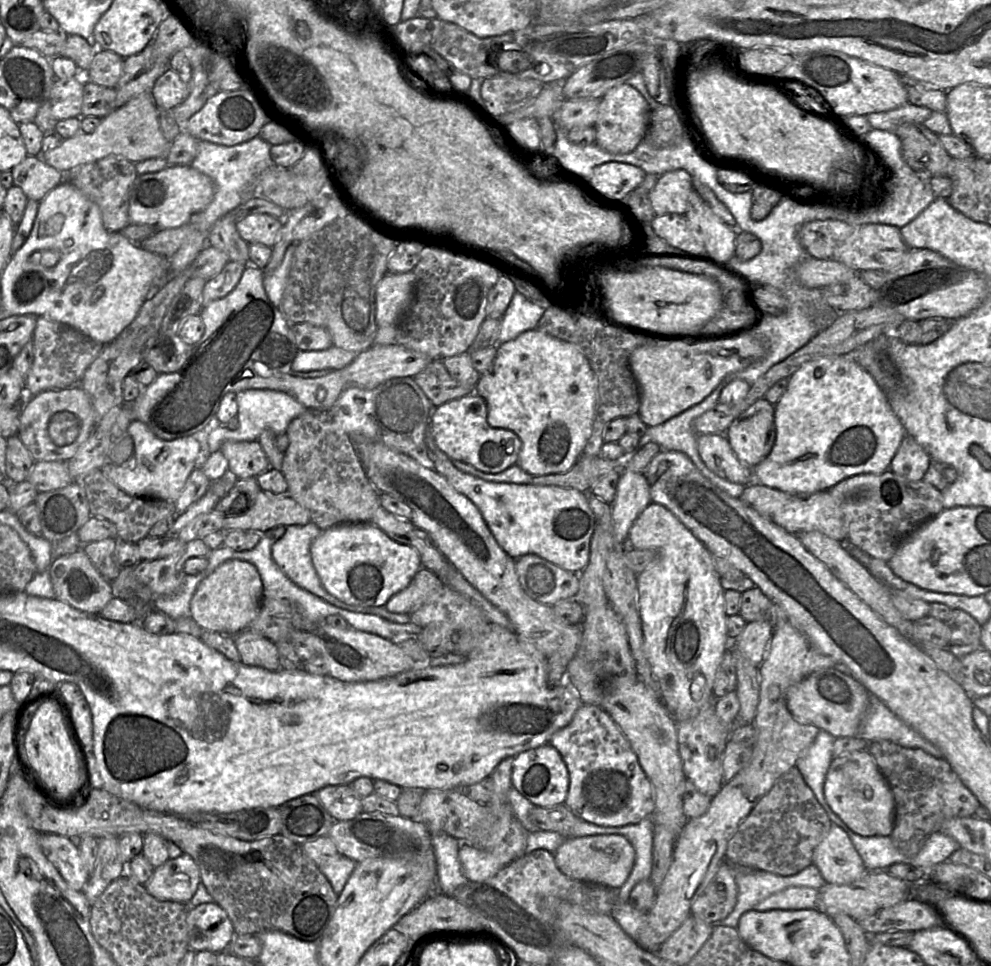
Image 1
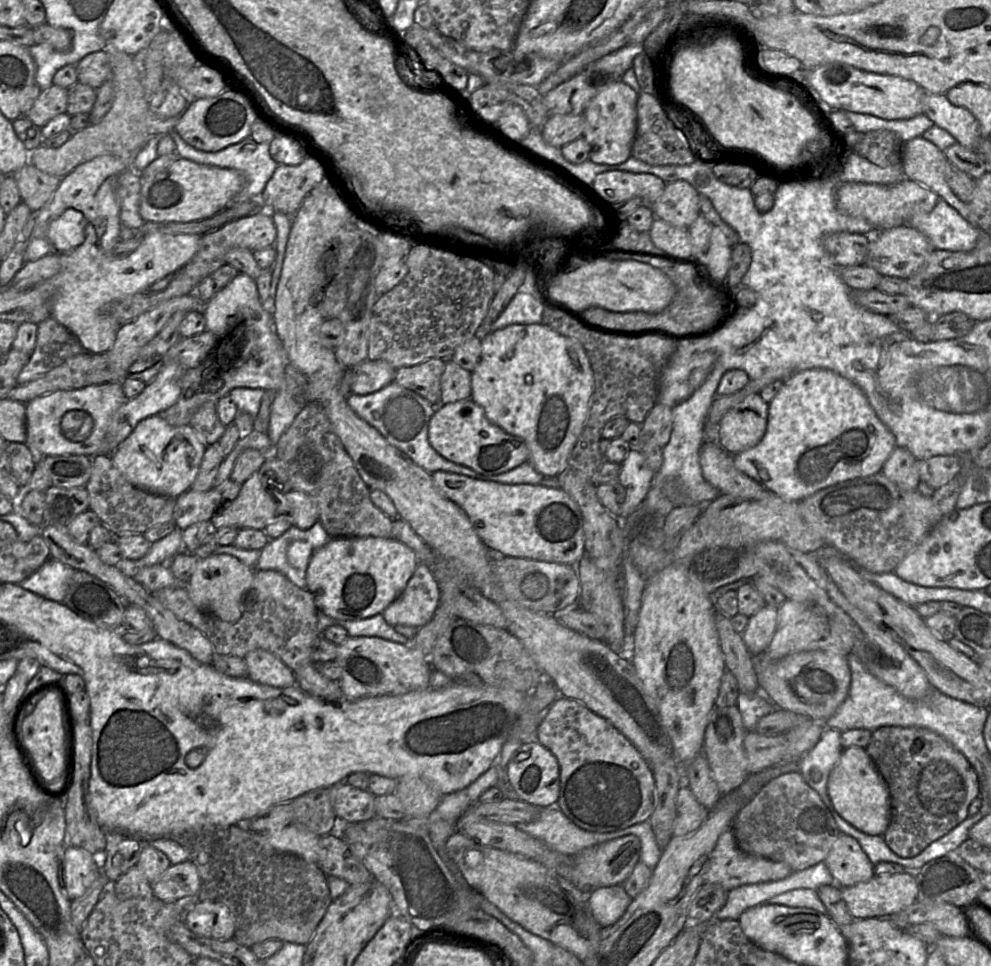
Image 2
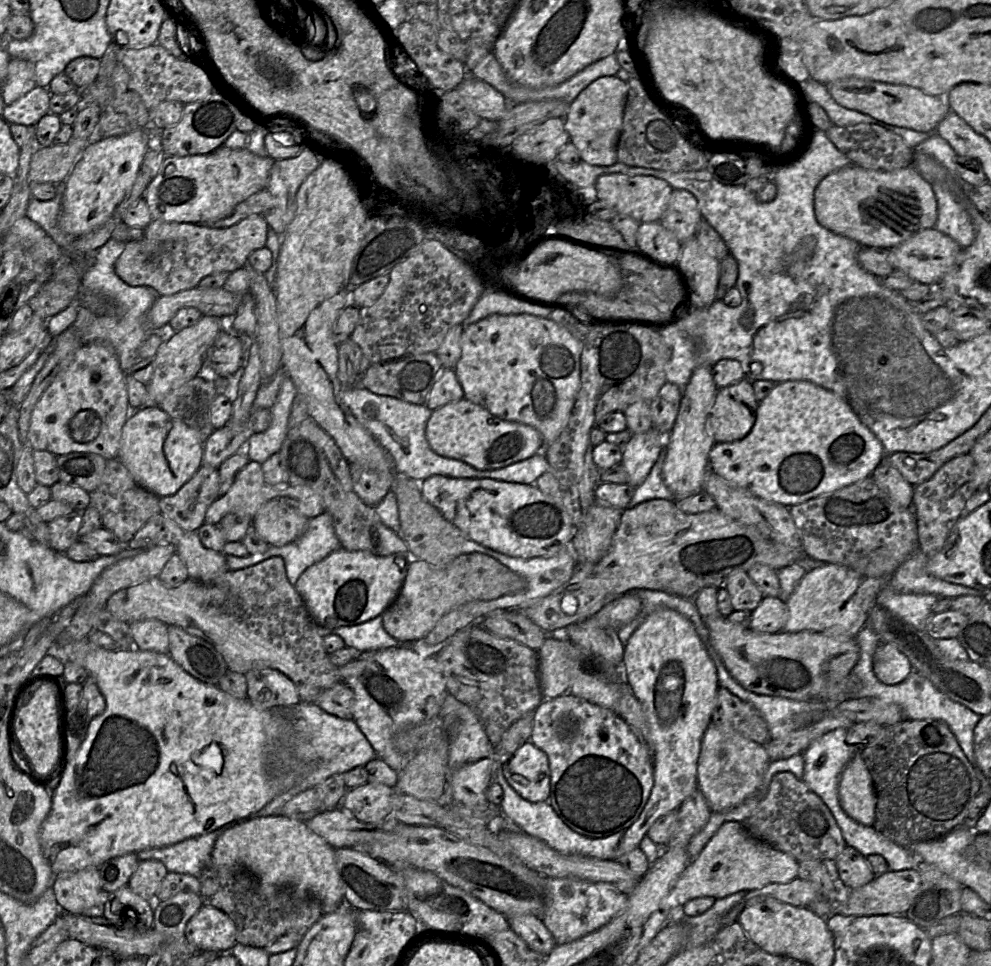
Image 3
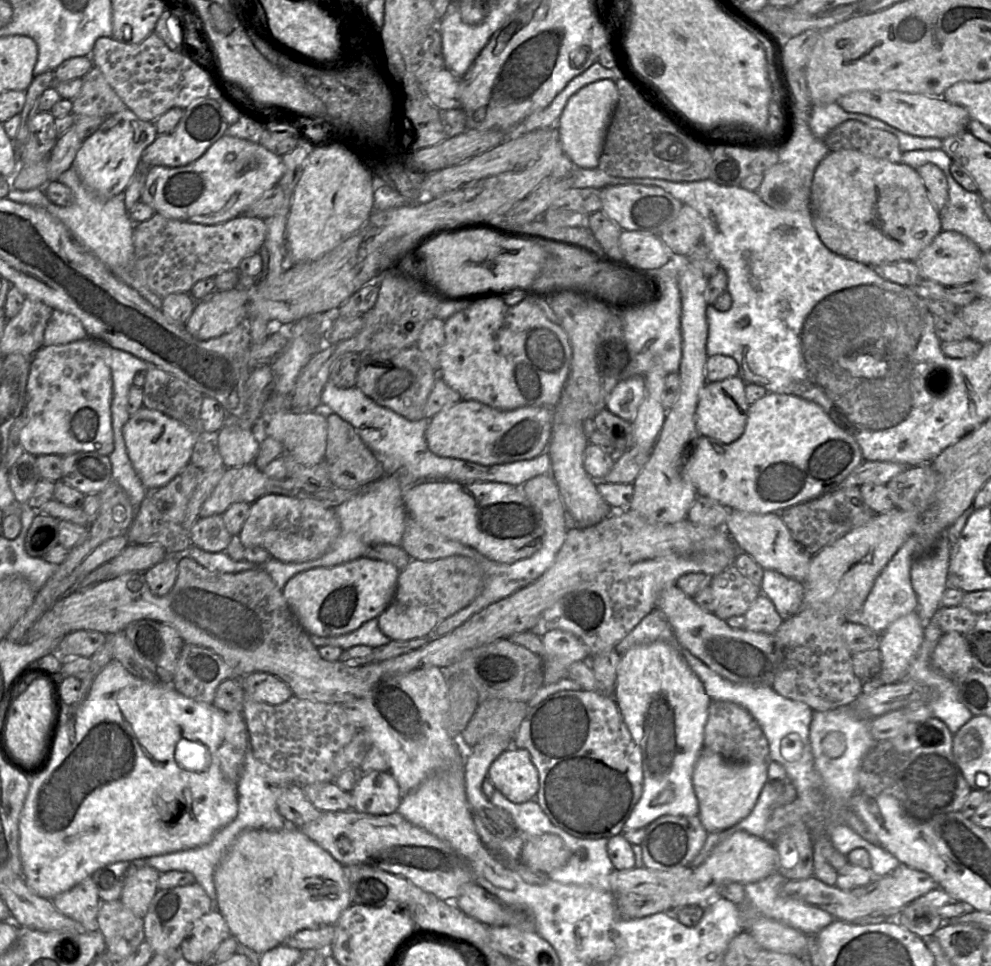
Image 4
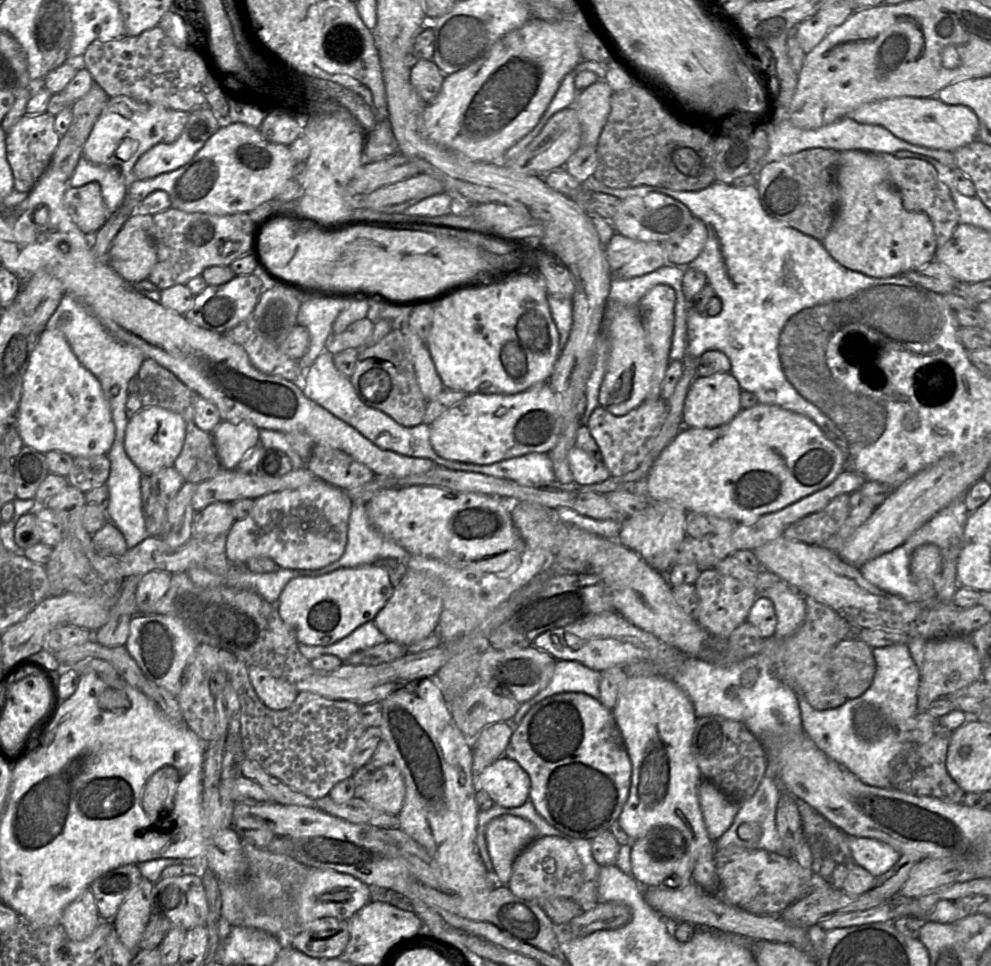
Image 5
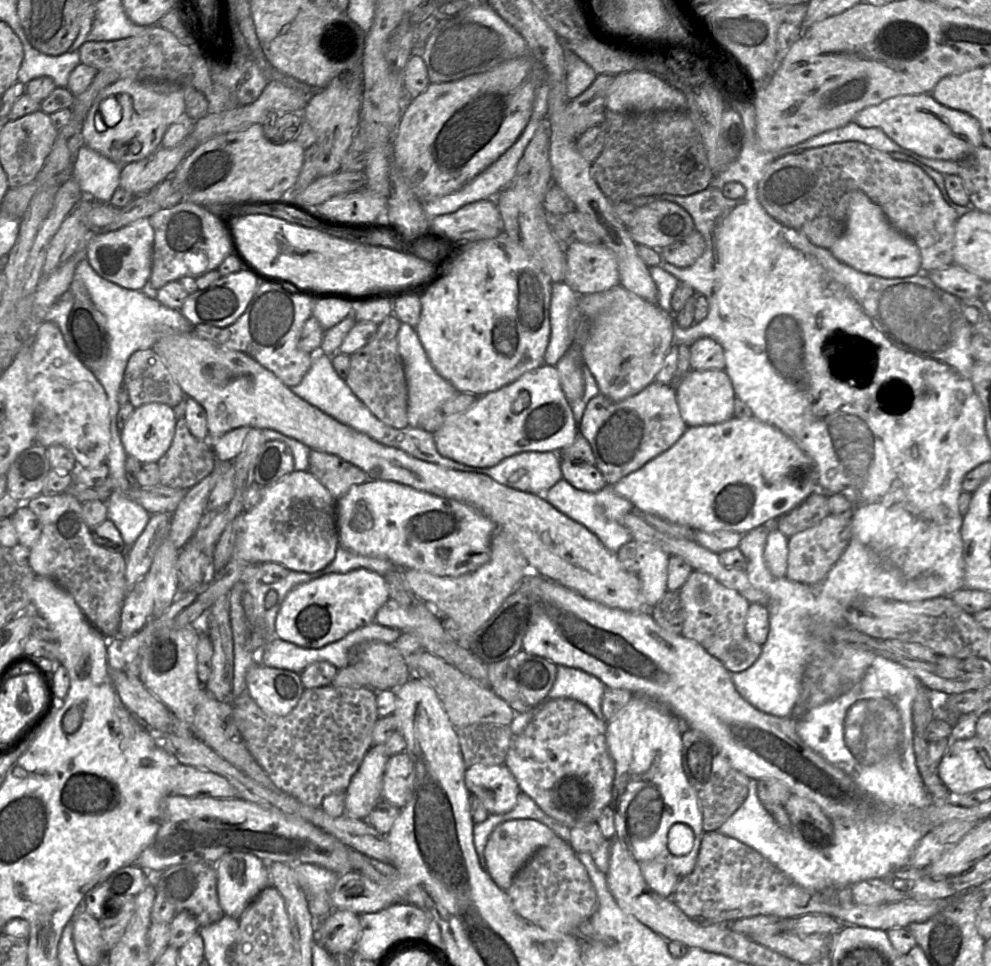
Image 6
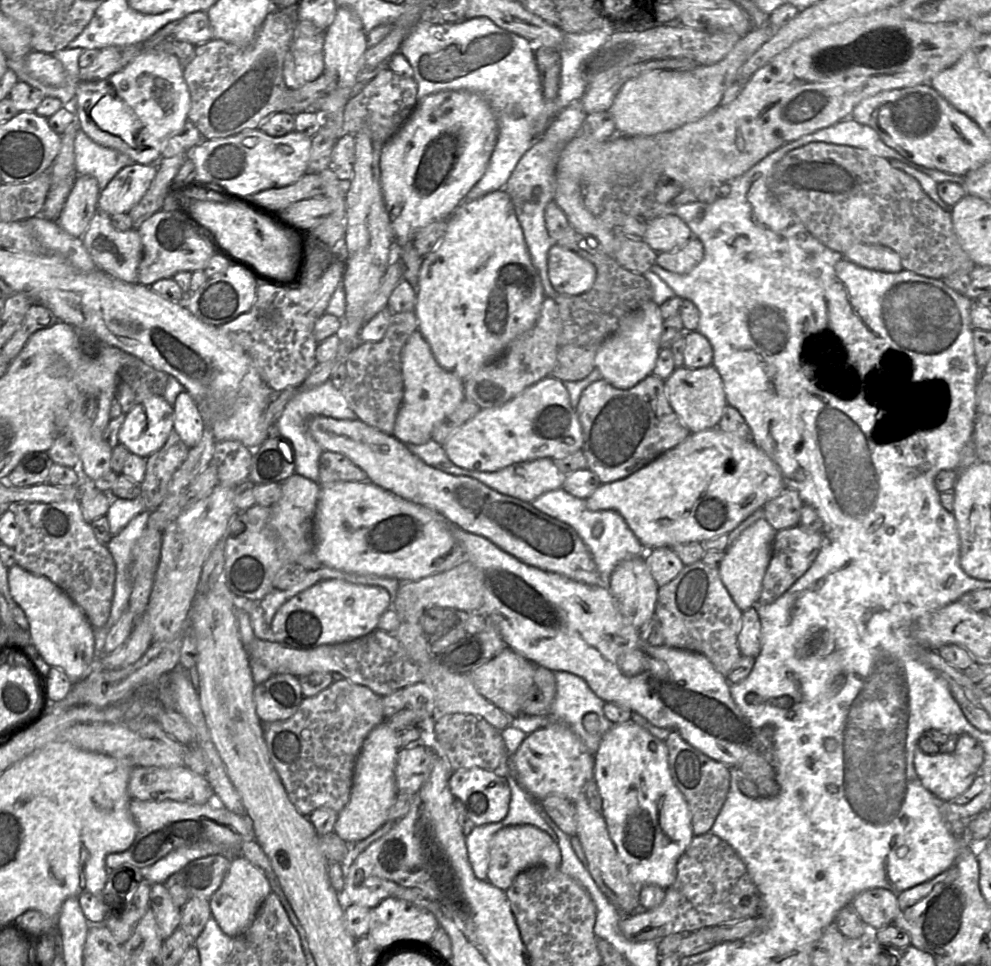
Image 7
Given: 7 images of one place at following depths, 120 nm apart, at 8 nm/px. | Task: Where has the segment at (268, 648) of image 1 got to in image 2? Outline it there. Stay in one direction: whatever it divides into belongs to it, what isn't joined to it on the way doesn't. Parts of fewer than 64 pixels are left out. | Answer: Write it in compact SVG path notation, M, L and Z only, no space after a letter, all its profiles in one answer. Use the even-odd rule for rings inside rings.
M258 648L245 656L248 678L256 683L277 688L296 684L294 672L275 654Z

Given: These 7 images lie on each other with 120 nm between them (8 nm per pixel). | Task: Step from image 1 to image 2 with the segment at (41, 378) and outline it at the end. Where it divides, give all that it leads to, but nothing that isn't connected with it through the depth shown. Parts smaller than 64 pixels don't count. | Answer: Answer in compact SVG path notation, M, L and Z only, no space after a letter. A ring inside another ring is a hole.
M49 317L37 326L35 348L17 377L18 385L36 380L85 352L79 340L54 318Z

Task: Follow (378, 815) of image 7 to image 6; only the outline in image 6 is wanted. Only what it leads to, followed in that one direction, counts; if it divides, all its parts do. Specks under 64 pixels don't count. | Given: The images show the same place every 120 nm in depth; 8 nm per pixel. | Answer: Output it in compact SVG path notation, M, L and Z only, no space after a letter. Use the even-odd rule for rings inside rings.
M384 744L370 747L346 789L344 814L364 820L382 800L382 781L388 760Z

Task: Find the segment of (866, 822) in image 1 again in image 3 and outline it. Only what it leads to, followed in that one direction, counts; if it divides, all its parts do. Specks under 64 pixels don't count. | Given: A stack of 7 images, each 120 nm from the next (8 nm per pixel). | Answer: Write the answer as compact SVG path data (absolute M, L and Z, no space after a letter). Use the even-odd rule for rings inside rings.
M860 751L853 756L841 772L838 786L839 801L845 813L864 826L872 826L875 820L876 799L871 775Z

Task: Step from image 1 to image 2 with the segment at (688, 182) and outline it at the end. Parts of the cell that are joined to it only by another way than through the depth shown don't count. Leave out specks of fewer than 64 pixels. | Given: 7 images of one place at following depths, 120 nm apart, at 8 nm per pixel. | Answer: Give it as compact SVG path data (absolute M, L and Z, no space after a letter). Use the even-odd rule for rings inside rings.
M686 181L669 182L651 207L656 218L688 229L700 214L700 194Z

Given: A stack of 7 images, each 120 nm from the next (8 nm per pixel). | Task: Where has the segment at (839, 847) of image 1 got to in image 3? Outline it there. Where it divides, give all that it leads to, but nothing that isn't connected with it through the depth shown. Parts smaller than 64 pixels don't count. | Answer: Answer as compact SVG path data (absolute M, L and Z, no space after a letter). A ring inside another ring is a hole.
M846 845L834 861L839 880L849 890L862 887L875 878L866 858L855 848Z

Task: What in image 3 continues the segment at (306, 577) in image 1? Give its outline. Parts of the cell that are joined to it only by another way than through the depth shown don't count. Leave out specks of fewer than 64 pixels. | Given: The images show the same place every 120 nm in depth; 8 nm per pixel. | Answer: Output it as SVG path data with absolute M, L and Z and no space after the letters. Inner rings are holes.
M325 511L319 516L309 519L304 533L294 541L283 546L272 546L263 553L250 554L246 557L226 555L226 563L229 570L244 569L256 565L271 557L281 557L284 560L286 574L289 582L294 586L301 574L313 564L323 560L330 553L342 548L336 536L332 515Z

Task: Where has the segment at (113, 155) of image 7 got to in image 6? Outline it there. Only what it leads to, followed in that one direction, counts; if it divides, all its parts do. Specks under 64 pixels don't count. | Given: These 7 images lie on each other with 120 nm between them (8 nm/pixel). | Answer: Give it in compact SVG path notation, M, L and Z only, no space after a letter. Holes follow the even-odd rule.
M83 145L72 166L72 176L84 195L110 203L120 185L122 165Z

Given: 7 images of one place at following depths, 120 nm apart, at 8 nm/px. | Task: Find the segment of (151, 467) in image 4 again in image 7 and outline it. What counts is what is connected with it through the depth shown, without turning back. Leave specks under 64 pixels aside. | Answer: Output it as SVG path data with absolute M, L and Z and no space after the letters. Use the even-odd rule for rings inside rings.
M151 396L126 413L118 441L130 453L147 458L163 447L173 425L173 407L163 396Z

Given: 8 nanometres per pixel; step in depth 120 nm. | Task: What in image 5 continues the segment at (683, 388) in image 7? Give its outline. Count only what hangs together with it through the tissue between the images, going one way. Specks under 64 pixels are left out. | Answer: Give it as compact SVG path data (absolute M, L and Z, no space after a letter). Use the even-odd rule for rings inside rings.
M719 372L711 376L697 376L691 383L684 400L682 422L685 428L714 428L728 423L742 409L741 388L730 372Z

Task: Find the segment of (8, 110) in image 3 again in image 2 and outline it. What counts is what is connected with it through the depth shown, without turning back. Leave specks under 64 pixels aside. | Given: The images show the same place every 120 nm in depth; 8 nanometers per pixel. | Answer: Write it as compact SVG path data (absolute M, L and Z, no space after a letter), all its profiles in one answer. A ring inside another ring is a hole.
M52 85L41 90L30 110L24 114L36 126L46 125L58 114L66 113L68 89Z

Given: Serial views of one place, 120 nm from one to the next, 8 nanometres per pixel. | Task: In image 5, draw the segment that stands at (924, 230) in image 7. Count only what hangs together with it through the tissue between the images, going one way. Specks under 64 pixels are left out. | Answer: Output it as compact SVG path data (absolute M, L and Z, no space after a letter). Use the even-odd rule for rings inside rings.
M812 148L797 152L763 167L758 175L758 191L765 212L788 226L819 241L831 229L838 208L836 170L842 152ZM890 153L877 155L880 155L887 164L890 181L899 191L904 208L908 211L925 213L932 222L937 248L944 246L959 224L958 212L949 188L939 179L935 168L923 160L898 159Z

